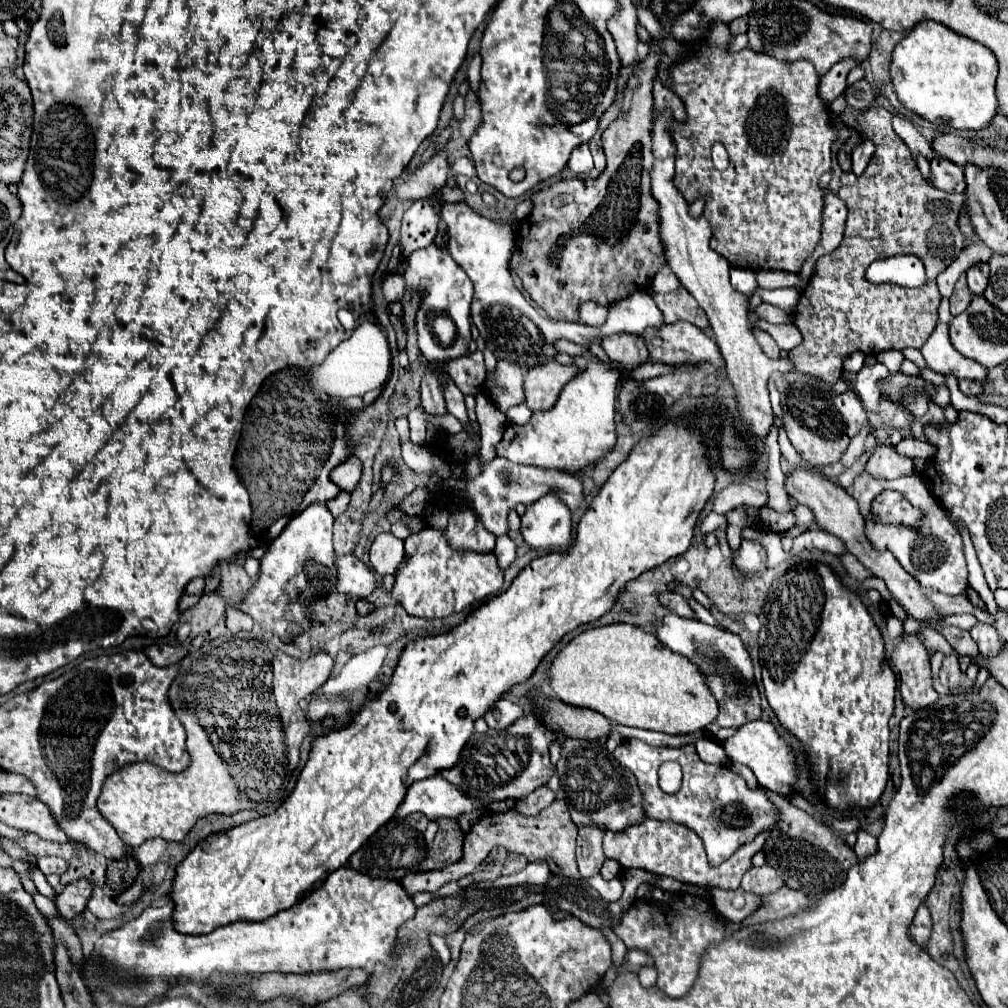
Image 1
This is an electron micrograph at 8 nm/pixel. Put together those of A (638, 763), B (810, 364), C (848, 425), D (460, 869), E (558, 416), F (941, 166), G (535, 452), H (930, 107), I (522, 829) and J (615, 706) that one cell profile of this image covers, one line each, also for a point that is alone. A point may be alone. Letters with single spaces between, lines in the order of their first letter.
A
B
C
D I
E G
F
H
J

